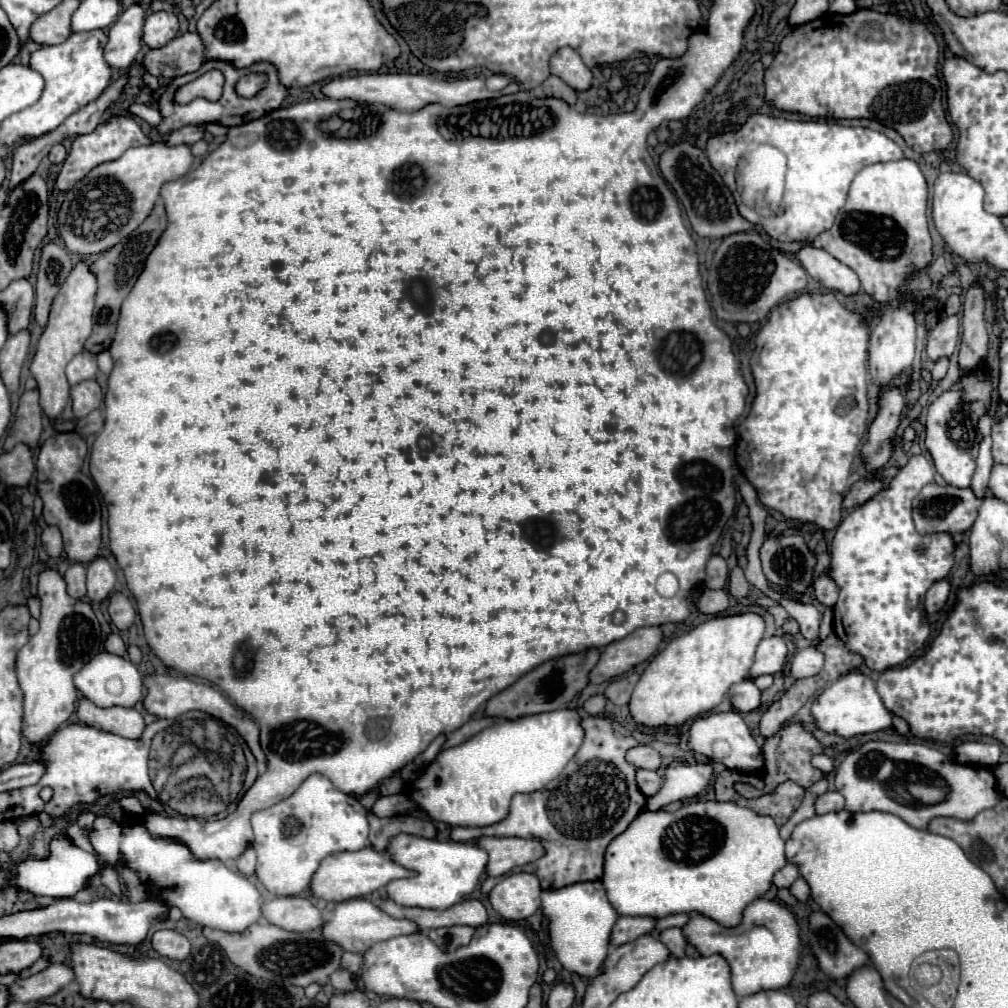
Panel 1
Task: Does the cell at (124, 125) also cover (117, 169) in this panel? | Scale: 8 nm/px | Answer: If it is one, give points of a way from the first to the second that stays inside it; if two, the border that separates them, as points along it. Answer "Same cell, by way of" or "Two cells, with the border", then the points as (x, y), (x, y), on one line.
Two cells, with the border (63, 193), (71, 190), (96, 166), (120, 158), (128, 148), (143, 146), (152, 142)

